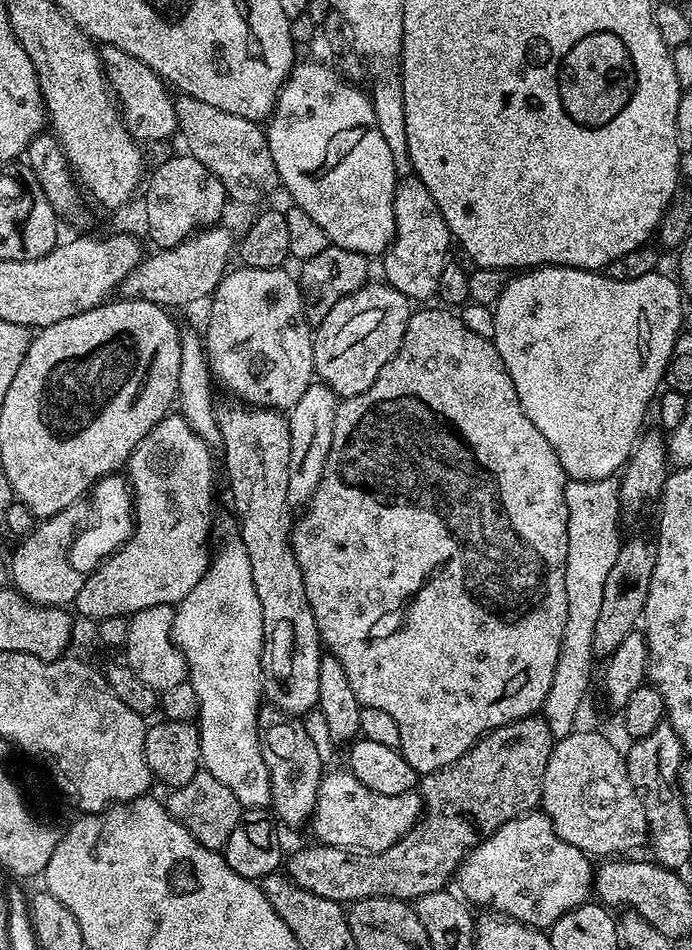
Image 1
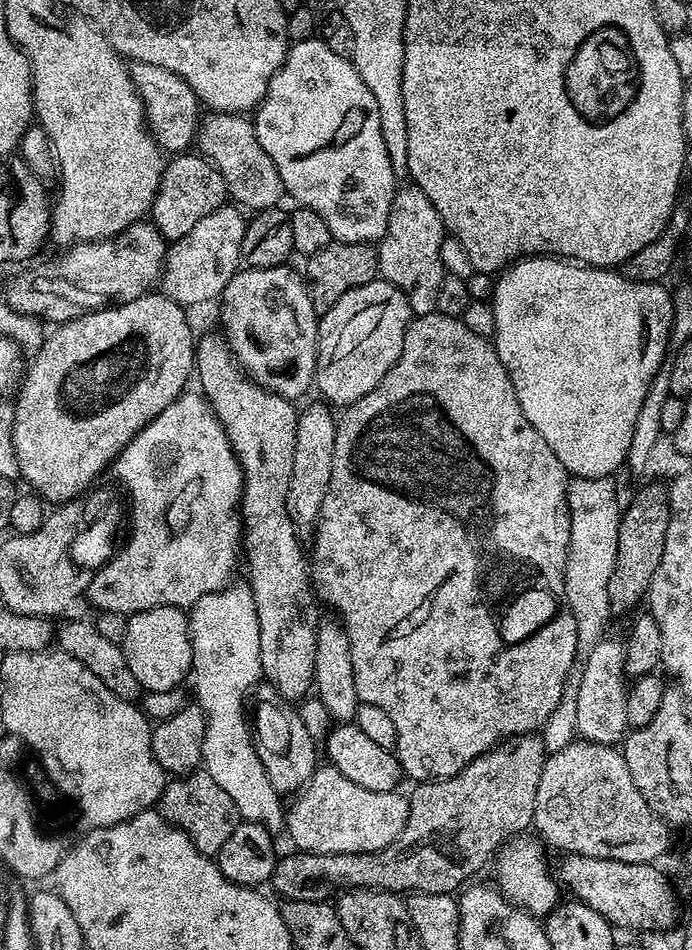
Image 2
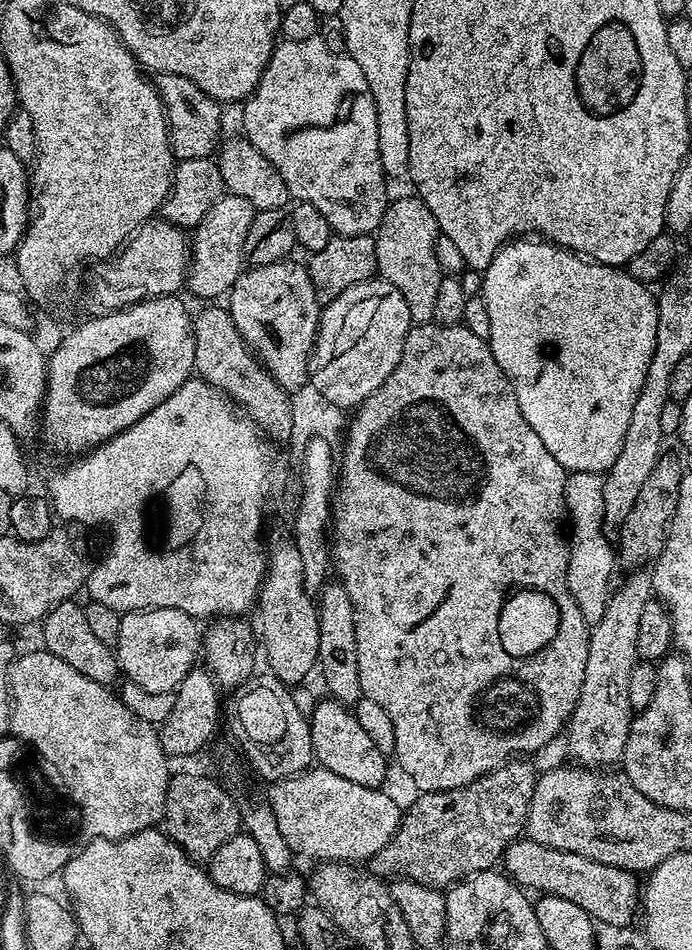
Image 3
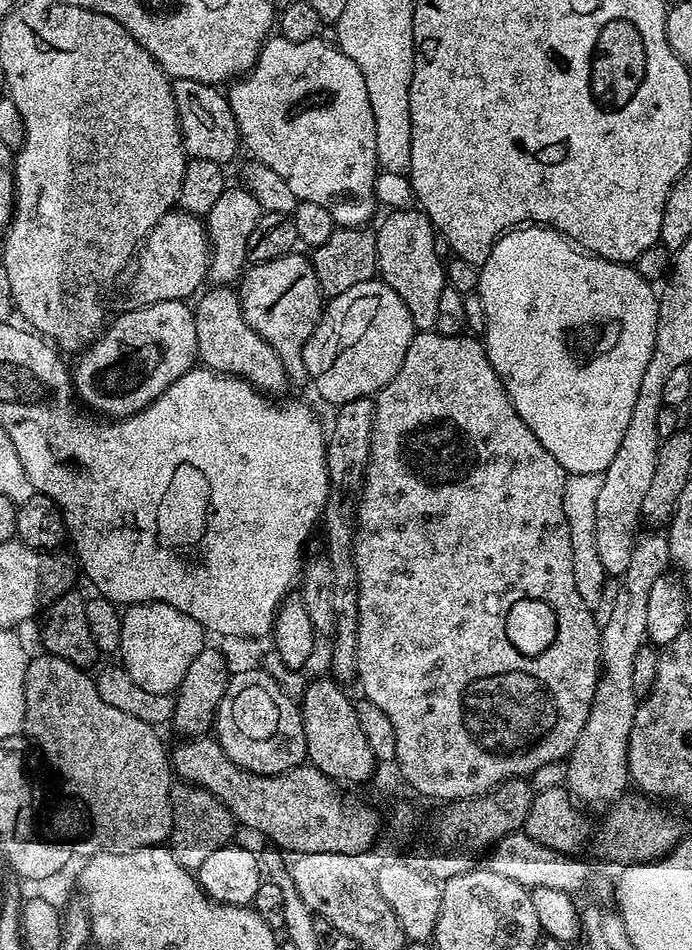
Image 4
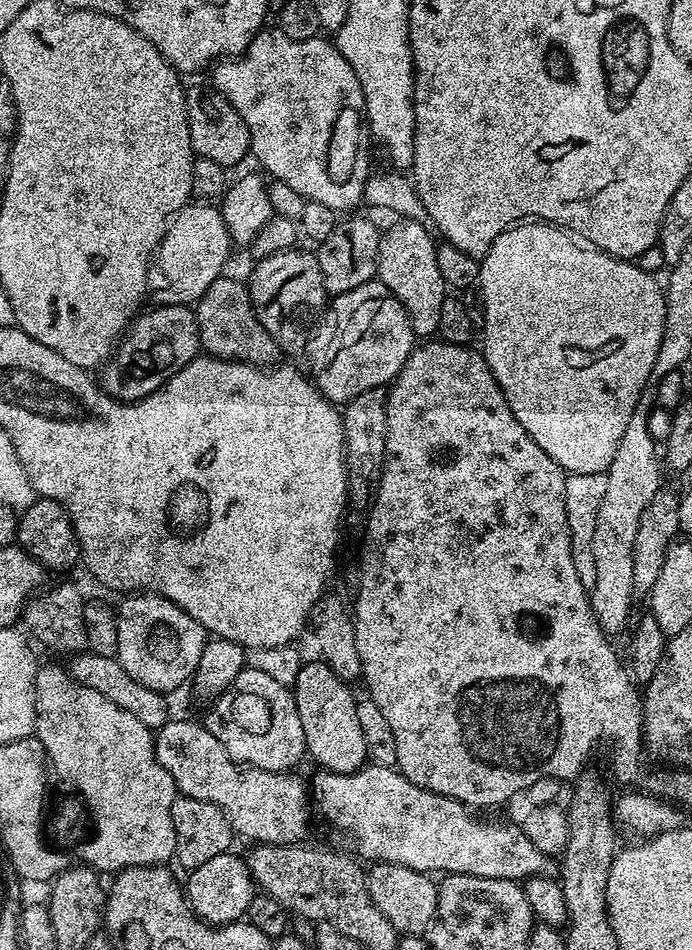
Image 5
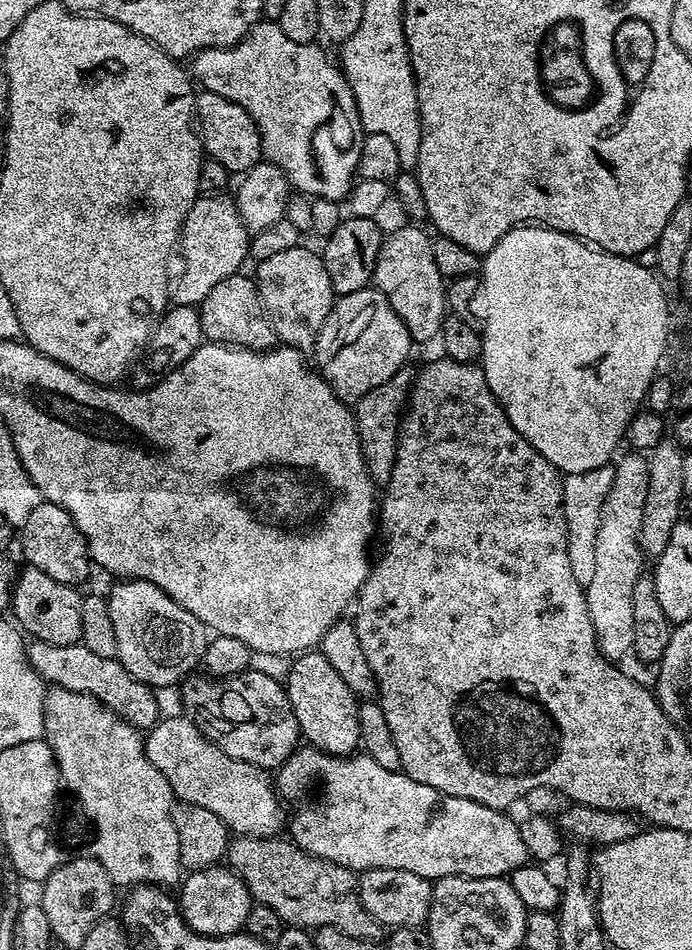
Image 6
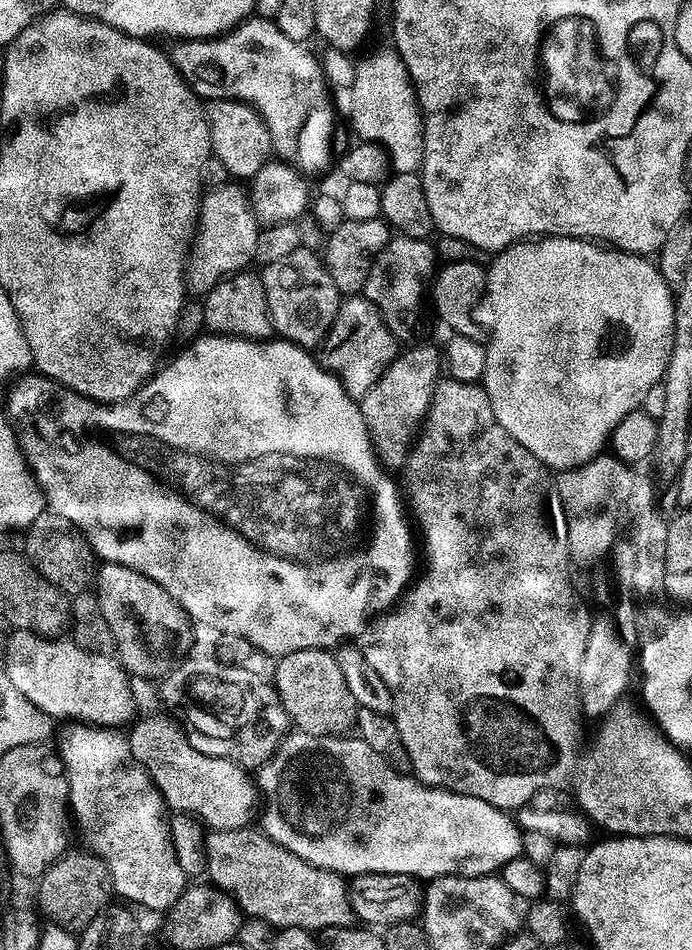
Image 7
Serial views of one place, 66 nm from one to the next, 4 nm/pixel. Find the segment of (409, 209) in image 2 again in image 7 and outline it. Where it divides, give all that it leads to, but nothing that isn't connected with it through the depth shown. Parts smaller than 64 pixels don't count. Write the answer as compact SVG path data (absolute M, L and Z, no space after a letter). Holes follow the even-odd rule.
M401 234L393 235L387 246L376 255L376 260L372 263L372 269L364 283L362 295L378 311L383 312L386 326L396 335L397 341L412 342L417 339L415 328L420 320L420 312L416 307L423 300L425 303L426 289L433 279L437 264L436 249L427 239Z

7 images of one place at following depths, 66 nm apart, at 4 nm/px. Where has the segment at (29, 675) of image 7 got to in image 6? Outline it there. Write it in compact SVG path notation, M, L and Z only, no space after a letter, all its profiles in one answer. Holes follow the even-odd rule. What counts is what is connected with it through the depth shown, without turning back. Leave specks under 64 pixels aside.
M32 640L27 645L28 664L40 679L49 685L74 690L78 694L92 696L99 704L104 704L114 714L118 714L137 730L153 728L160 719L160 704L156 701L157 693L138 678L127 672L117 659L98 658L98 654L86 650L84 644L54 646L41 640Z

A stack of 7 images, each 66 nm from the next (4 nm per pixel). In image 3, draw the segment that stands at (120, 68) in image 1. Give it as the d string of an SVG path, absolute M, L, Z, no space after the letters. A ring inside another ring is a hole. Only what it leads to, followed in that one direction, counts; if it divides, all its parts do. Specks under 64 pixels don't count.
M161 72L154 80L156 92L164 107L164 117L168 120L168 137L172 143L172 154L177 161L190 158L209 158L217 151L221 143L220 111L221 105L212 100L190 78L182 78L182 74Z

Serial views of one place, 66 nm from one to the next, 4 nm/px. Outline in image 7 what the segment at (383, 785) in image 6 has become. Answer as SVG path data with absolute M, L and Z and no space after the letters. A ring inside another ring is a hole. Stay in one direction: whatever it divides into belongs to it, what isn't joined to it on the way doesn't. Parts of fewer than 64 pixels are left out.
M289 731L275 754L260 765L254 780L262 797L263 832L307 864L339 872L345 878L371 872L406 874L421 882L438 876L490 876L524 851L522 829L505 809L490 806L482 798L432 788L411 775L396 772L358 738Z

